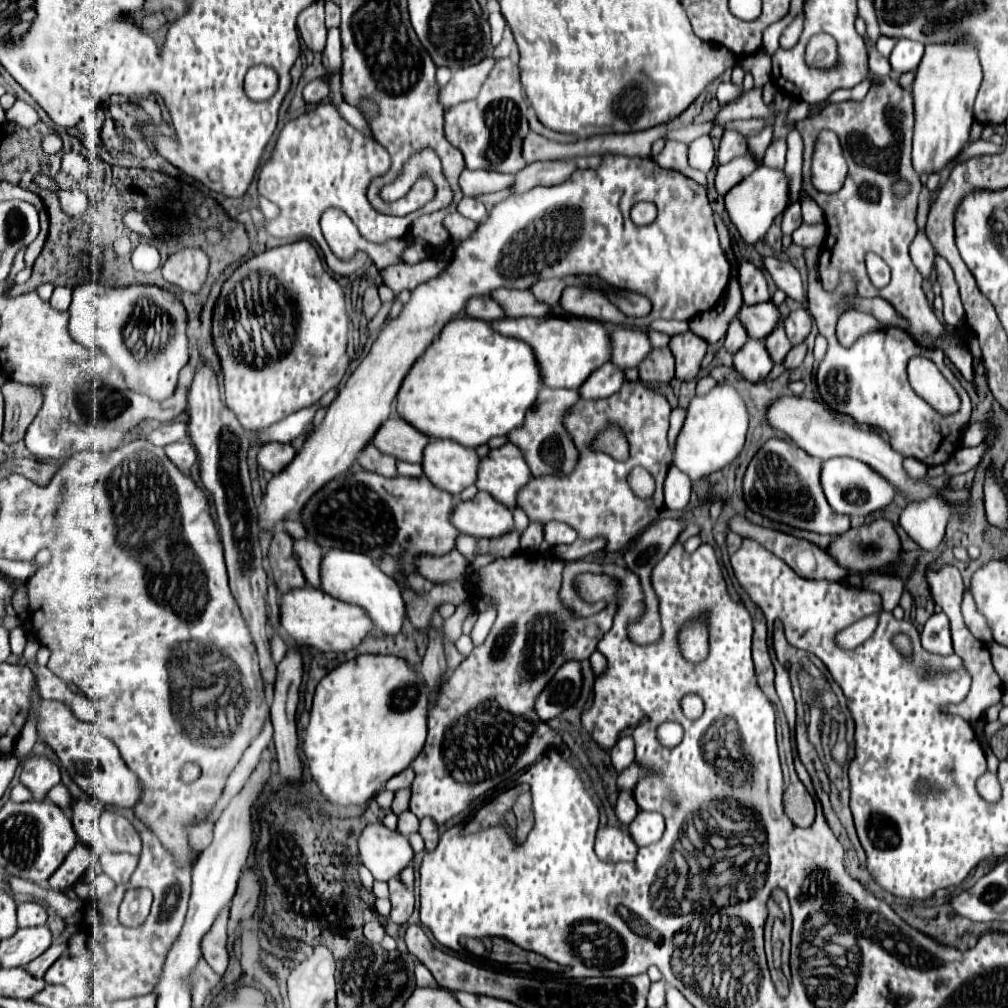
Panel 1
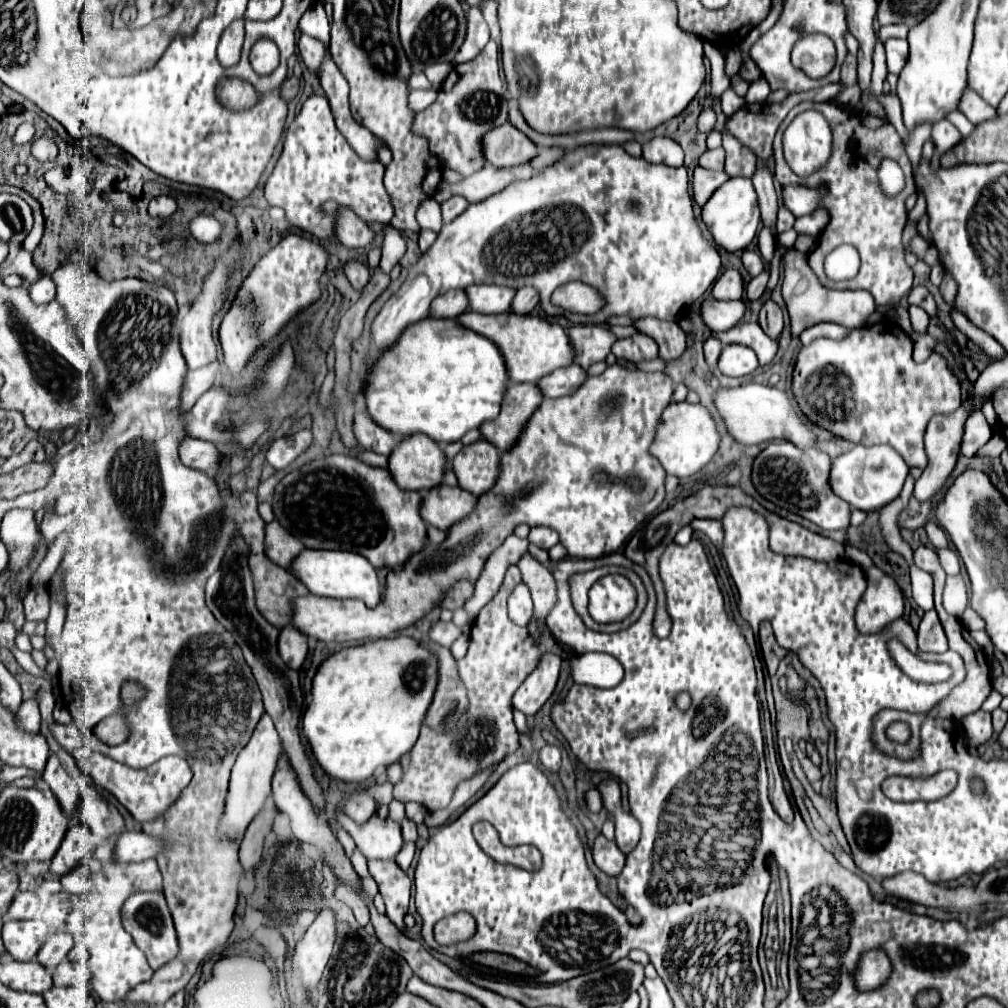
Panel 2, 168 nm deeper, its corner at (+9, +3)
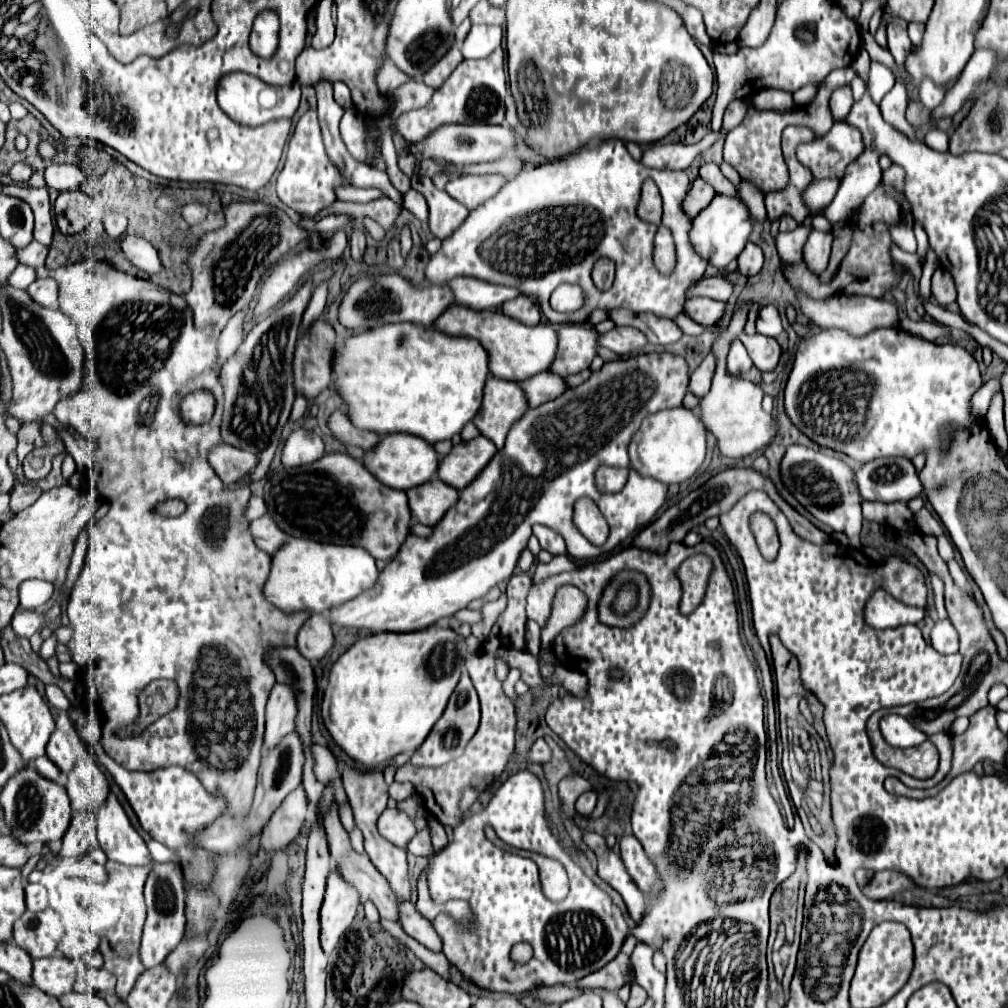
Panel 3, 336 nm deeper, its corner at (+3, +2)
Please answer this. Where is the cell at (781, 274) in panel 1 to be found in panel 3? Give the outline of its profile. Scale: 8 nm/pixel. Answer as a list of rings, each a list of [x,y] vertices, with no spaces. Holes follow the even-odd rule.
[[[748,242],[738,256],[738,272],[746,276],[754,276],[762,270],[762,262],[764,262],[762,250],[756,244]]]

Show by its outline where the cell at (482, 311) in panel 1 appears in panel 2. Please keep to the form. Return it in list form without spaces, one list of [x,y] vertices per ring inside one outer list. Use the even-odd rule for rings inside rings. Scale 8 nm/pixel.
[[[448,291],[446,295],[442,295],[442,299],[438,299],[438,303],[434,303],[434,317],[456,319],[468,309],[470,309],[470,303],[464,291]]]

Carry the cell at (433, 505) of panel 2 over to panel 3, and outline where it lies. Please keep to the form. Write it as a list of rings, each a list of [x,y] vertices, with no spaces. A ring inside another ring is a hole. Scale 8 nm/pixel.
[[[432,478],[418,488],[406,490],[410,514],[416,522],[426,526],[436,526],[446,510],[458,500],[458,490],[444,484],[438,478]]]

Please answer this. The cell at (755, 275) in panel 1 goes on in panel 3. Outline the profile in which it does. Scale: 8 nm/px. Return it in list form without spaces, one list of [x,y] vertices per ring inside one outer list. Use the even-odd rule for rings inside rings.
[[[724,274],[712,276],[712,278],[702,278],[696,284],[692,284],[686,292],[686,298],[694,298],[694,296],[706,296],[712,300],[722,300],[726,302],[732,294],[732,284],[730,280],[726,280]]]

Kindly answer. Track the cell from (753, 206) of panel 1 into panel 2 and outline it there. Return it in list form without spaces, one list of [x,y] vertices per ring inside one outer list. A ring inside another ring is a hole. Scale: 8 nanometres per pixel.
[[[748,177],[728,179],[702,207],[702,219],[708,225],[708,231],[712,233],[718,245],[722,245],[730,253],[744,251],[752,243],[760,225],[760,207],[758,207],[758,197],[752,179]]]

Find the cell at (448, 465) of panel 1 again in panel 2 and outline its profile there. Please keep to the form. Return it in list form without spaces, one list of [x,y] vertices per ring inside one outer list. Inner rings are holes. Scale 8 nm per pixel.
[[[428,435],[406,437],[406,443],[398,445],[398,451],[390,455],[390,473],[402,489],[426,493],[444,483],[448,457],[444,449]]]

